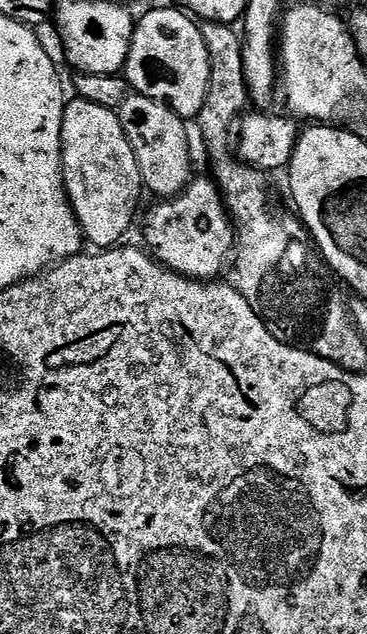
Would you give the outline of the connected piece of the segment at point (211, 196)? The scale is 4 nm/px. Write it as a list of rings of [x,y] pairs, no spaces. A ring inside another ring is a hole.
[[[195,176],[177,197],[157,202],[158,206],[146,217],[145,248],[171,273],[210,283],[221,278],[218,276],[225,265],[227,268],[236,245],[236,234],[217,184],[206,177]]]

